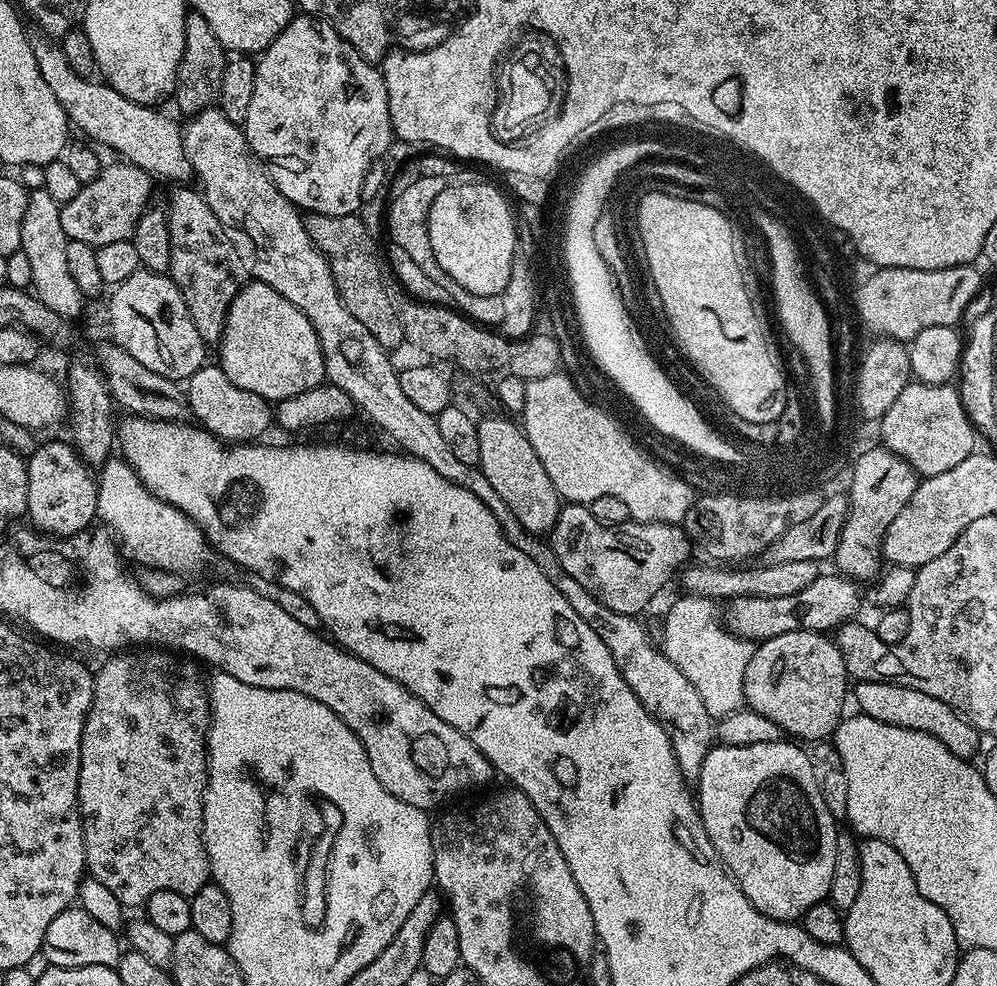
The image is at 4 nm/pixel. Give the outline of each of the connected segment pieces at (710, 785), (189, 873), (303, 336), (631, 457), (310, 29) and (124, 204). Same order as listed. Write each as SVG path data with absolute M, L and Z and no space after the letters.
M784 738L778 742L758 742L754 746L717 743L706 754L698 781L700 823L728 875L762 914L789 922L799 921L810 906L828 900L830 881L834 879L838 831L836 820L820 793L812 760L799 747L803 748L799 743Z
M120 650L105 660L108 661L94 672L92 705L80 742L78 802L80 819L84 821L84 867L91 879L102 882L125 906L147 905L154 890L174 890L191 898L210 883L208 851L204 845L204 787L208 785L208 723L212 721L212 706L208 703L206 680L200 677L201 665L195 659L181 658L168 650Z
M260 280L245 283L234 298L218 351L218 366L234 386L265 396L270 402L302 394L302 390L310 390L326 380L322 346L314 326L310 326L310 318L294 302L286 302L278 290Z
M563 371L526 383L522 427L530 438L530 446L534 446L534 454L542 458L542 466L546 466L546 474L550 474L550 482L554 482L554 490L558 490L561 501L591 506L594 498L610 494L610 498L618 498L626 505L633 521L641 524L683 525L686 514L692 508L693 488L675 472L657 463L647 451L629 444L623 427L616 425L600 408L584 398Z
M307 14L293 15L278 38L259 53L254 98L242 127L276 189L305 213L321 212L327 216L359 213L364 179L372 163L387 153L394 139L383 71L373 61L363 60L358 50L343 40L327 20Z
M105 163L93 181L81 184L78 194L74 194L74 198L70 198L70 202L60 205L62 230L67 234L69 240L86 242L91 248L98 249L106 246L106 242L122 242L132 239L134 230L138 226L138 218L149 207L148 199L152 196L154 180L136 164L116 163L120 164Z

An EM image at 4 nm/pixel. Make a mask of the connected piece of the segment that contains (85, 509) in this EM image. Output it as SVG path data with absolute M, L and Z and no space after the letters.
M48 440L45 444L37 443L26 461L28 467L28 511L26 516L27 519L32 519L29 520L31 527L59 538L83 532L97 519L97 477L71 443L64 441L63 444L60 440Z

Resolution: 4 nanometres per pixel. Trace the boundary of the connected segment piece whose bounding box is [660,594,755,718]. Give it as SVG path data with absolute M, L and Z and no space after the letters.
M684 594L683 597L674 601L664 616L662 624L662 642L660 649L678 667L691 684L694 690L698 691L701 697L702 706L714 718L732 713L734 709L743 707L744 701L744 676L746 666L753 657L755 643L751 640L736 637L730 630L727 630L721 622L715 603L702 596Z

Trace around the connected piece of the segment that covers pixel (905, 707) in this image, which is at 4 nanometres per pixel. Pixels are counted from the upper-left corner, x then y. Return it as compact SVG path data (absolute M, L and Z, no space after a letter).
M861 680L855 685L856 704L863 715L874 718L878 722L886 722L890 726L902 726L906 730L918 730L922 734L930 734L950 750L958 758L971 761L976 751L979 753L981 733L976 731L969 720L955 712L946 702L938 702L938 698L930 698L930 694L922 694L922 690L910 690L910 686L891 684L888 680Z

